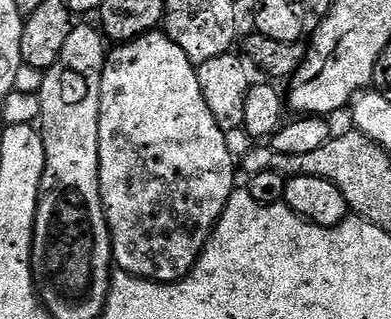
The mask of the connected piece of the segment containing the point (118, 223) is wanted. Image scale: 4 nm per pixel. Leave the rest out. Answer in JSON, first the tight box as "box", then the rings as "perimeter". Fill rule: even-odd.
{"box":[98,32,238,282],"perimeter":[[[153,32],[143,34],[129,42],[119,43],[115,48],[107,51],[104,59],[104,71],[102,72],[102,84],[100,85],[100,119],[98,120],[98,160],[100,161],[100,195],[102,196],[102,204],[104,205],[104,215],[108,221],[110,228],[110,236],[112,237],[112,260],[119,269],[125,270],[128,274],[132,274],[135,278],[145,278],[147,282],[180,282],[190,273],[196,266],[200,254],[206,248],[206,244],[210,240],[210,236],[214,232],[214,228],[218,224],[218,220],[222,216],[222,212],[226,208],[226,204],[230,200],[232,191],[237,189],[236,170],[238,174],[238,162],[232,159],[232,150],[228,147],[229,135],[222,128],[218,128],[218,120],[214,120],[210,108],[206,108],[206,96],[202,96],[202,88],[198,84],[198,76],[196,75],[197,63],[190,60],[190,56],[186,56],[186,52],[182,52],[182,48],[178,48],[178,44],[174,44],[174,40],[170,40],[167,34],[163,32]]]}

